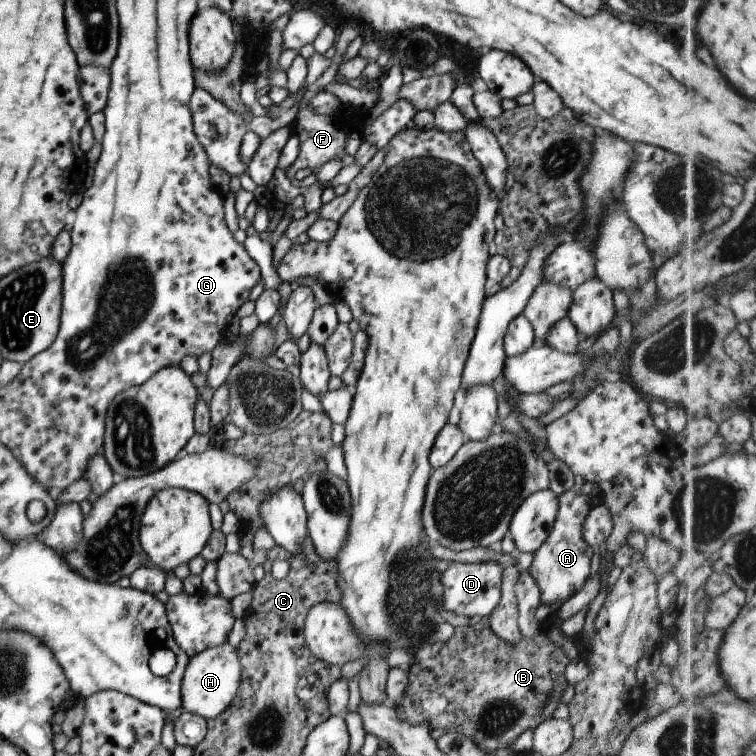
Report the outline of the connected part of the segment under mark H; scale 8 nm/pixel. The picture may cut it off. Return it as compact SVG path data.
M228 641L189 657L181 682L182 708L186 712L200 715L207 721L216 718L232 704L240 688L241 670L238 649Z

